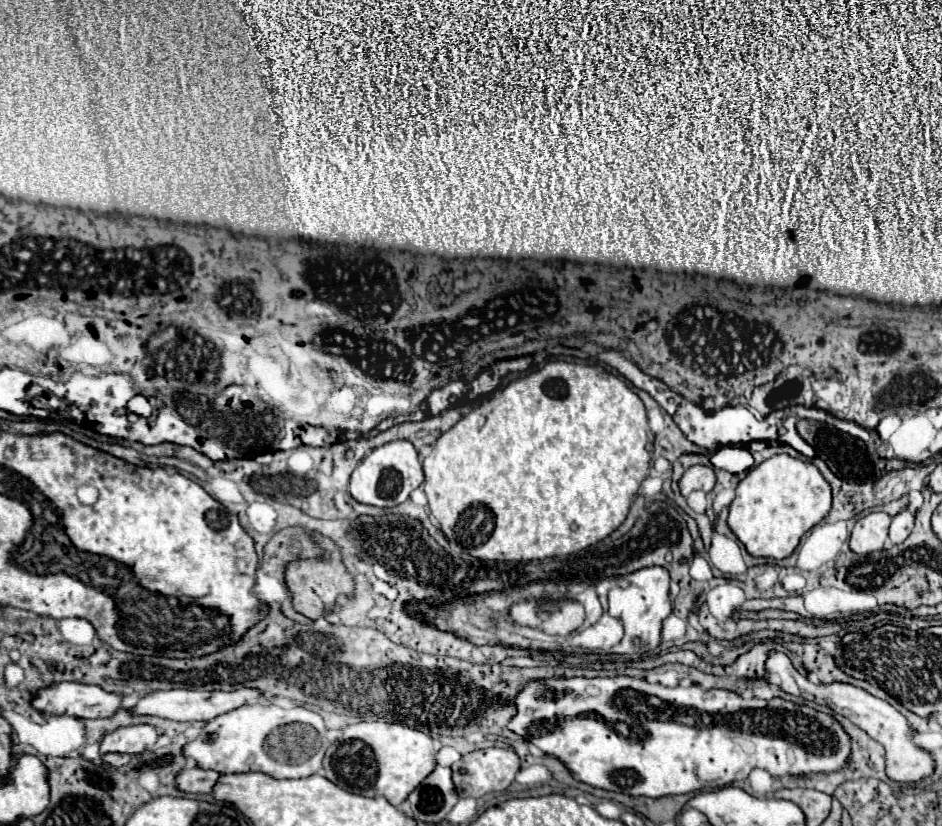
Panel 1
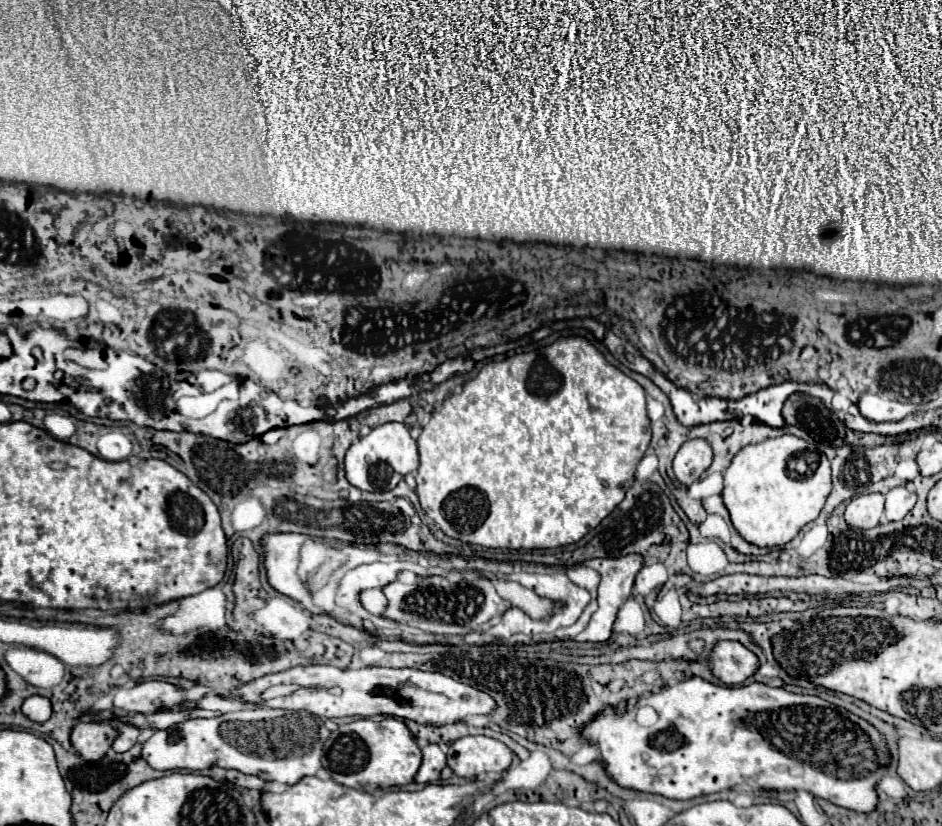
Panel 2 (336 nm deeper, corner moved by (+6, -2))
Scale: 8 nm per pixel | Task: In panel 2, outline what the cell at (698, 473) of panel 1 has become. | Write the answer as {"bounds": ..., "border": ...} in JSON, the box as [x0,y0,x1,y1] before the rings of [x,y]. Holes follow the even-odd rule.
{"bounds":[674,440,712,486],"border":[[[688,440],[682,444],[674,458],[674,474],[680,484],[692,486],[710,464],[712,448],[706,444],[706,440]]]}

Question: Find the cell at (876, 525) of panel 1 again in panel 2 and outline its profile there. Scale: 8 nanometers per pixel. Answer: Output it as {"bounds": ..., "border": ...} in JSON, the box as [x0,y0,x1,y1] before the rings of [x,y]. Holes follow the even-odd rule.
{"bounds":[844,494,884,530],"border":[[[866,494],[854,498],[846,506],[844,520],[858,530],[870,530],[878,524],[882,524],[884,514],[884,496],[882,494]]]}

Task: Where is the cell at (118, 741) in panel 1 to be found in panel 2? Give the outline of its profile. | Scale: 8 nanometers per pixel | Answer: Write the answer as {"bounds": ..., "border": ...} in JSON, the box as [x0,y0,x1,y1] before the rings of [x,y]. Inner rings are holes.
{"bounds":[72,722,118,762],"border":[[[78,722],[72,728],[72,746],[86,762],[100,760],[118,738],[118,730],[108,722]]]}

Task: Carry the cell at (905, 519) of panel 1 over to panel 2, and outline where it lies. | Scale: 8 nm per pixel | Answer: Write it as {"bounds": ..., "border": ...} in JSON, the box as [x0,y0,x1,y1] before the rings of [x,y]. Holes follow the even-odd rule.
{"bounds":[886,486,916,522],"border":[[[898,486],[886,494],[886,520],[900,522],[914,508],[916,492],[912,486]]]}

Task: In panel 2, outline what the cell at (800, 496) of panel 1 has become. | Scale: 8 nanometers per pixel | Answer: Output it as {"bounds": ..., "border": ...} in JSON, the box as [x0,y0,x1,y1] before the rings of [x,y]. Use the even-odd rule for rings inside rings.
{"bounds":[722,436,830,548],"border":[[[796,436],[744,446],[724,472],[722,498],[738,534],[760,548],[788,544],[804,524],[818,518],[830,494],[830,462],[816,446]]]}

